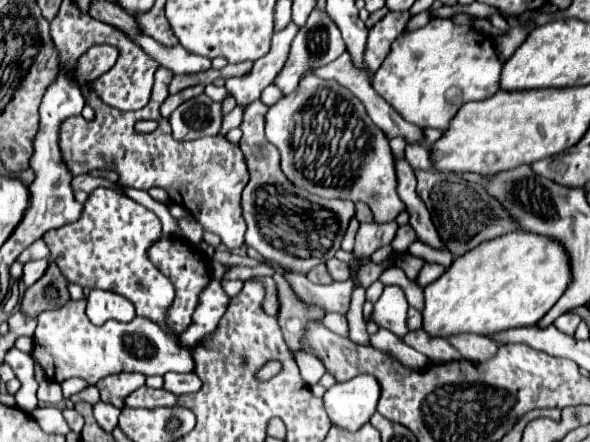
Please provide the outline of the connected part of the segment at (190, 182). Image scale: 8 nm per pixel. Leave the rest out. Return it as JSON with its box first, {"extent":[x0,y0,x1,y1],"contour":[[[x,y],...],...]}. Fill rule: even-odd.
{"extent":[61,45,249,249],"contour":[[[95,45],[77,62],[77,81],[87,103],[95,109],[95,119],[85,121],[83,117],[69,117],[61,123],[61,157],[73,175],[89,173],[89,169],[107,169],[119,175],[119,185],[133,189],[163,187],[169,193],[171,203],[185,207],[209,233],[221,237],[227,249],[237,249],[245,241],[245,219],[241,213],[241,193],[249,183],[249,171],[239,145],[227,137],[203,137],[197,141],[175,141],[171,137],[169,119],[161,117],[159,107],[167,99],[167,87],[173,73],[159,69],[155,75],[153,93],[149,105],[141,111],[117,111],[105,105],[93,95],[89,83],[109,71],[120,53],[113,45]],[[157,119],[159,127],[149,135],[135,133],[133,125],[140,120]]]}

